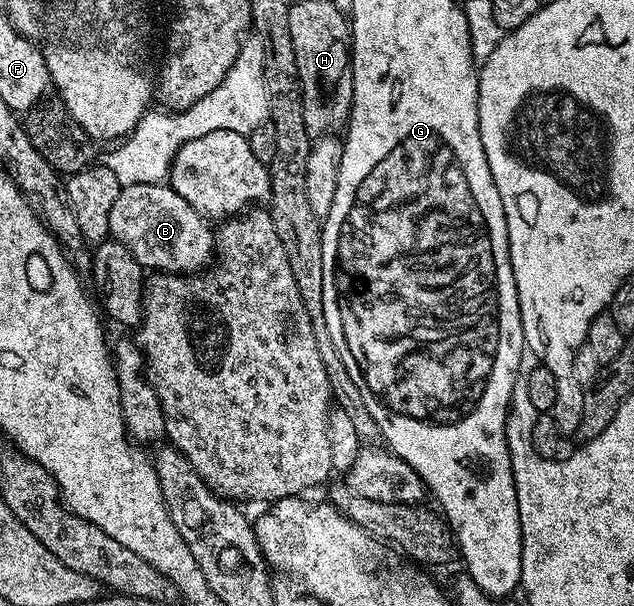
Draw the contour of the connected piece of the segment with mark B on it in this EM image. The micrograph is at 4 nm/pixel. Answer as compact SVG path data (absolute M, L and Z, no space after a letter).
M139 183L124 186L119 199L115 199L111 206L109 237L123 243L123 247L127 247L131 255L135 255L142 270L159 273L200 273L215 257L215 233L205 225L208 225L206 218L200 217L195 207L191 207L191 203L187 203L187 199L183 199L183 195L179 195L172 185Z

